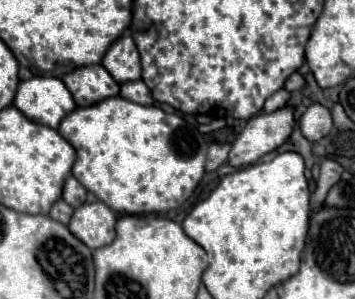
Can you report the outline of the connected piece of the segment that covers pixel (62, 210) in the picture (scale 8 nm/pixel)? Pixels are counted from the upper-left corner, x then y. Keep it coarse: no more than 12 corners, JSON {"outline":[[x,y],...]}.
{"outline":[[64,200],[52,206],[50,218],[68,224],[74,208]]}

